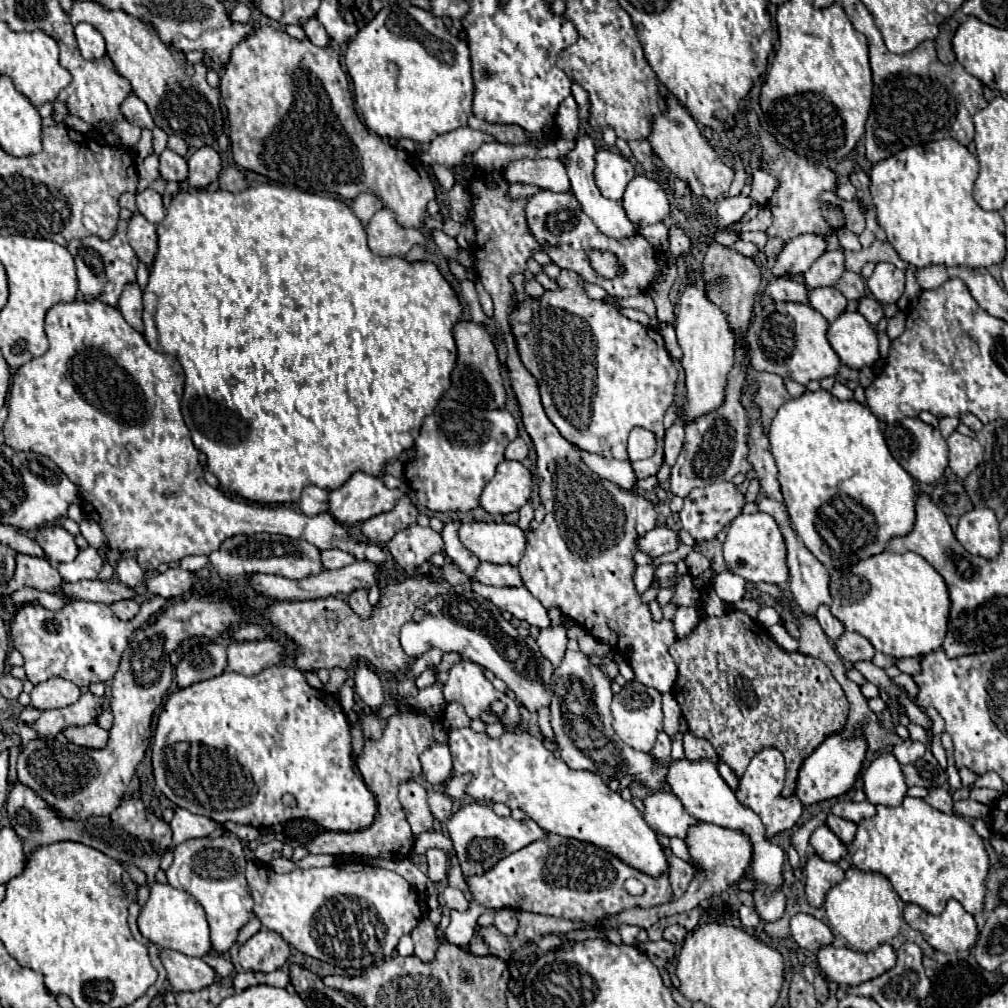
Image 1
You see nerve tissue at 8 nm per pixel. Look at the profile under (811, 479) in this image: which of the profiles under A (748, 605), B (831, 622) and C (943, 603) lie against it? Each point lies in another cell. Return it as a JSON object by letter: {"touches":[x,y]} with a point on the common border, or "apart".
{"A":"apart","B":"apart","C":{"touches":[860,561]}}

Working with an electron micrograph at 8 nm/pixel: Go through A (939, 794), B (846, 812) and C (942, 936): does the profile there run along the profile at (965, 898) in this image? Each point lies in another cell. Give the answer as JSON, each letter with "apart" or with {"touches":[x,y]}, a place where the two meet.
{"A":{"touches":[936,808]},"B":{"touches":[869,817]},"C":{"touches":[943,909]}}

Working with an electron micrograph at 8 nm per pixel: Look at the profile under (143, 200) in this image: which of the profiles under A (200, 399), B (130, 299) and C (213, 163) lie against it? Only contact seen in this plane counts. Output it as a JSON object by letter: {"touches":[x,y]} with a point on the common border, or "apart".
{"A":{"touches":[164,216]},"B":"apart","C":"apart"}

